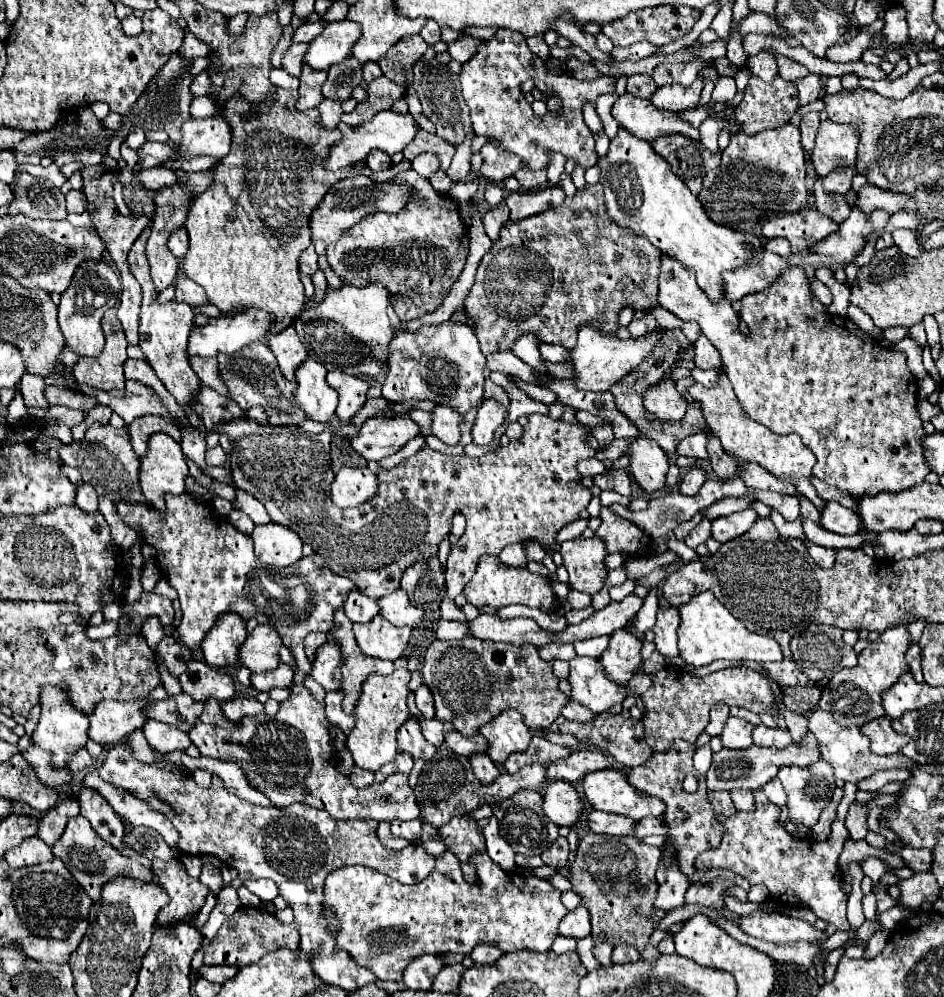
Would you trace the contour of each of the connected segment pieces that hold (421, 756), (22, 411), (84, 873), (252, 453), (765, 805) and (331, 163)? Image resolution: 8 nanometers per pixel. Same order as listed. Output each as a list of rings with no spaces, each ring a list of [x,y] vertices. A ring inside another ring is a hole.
[[[415,717],[407,719],[401,725],[401,729],[397,733],[397,741],[399,741],[399,749],[411,753],[413,759],[415,759],[415,767],[413,767],[413,771],[409,775],[409,783],[411,783],[411,787],[415,787],[417,779],[419,779],[421,771],[423,771],[423,765],[435,755],[435,747],[431,743],[427,743],[427,739],[421,733],[419,719],[415,719]]]
[[[17,390],[15,397],[8,407],[7,421],[10,425],[18,422],[24,422],[28,417],[27,408],[24,405],[24,401],[21,392]]]
[[[81,815],[73,817],[67,823],[65,833],[61,835],[59,843],[53,847],[53,855],[59,857],[67,865],[67,869],[71,871],[71,875],[79,881],[79,885],[87,891],[87,895],[93,901],[99,901],[101,899],[103,885],[107,885],[109,881],[113,881],[117,877],[133,877],[133,879],[141,879],[141,881],[147,881],[147,883],[153,883],[155,881],[153,869],[143,867],[139,861],[135,861],[131,857],[123,857],[117,849],[113,849],[111,845],[107,845],[107,841],[103,841],[91,829],[89,821],[85,817],[81,817]]]
[[[529,415],[529,423],[523,427],[523,435],[519,441],[511,441],[501,451],[491,451],[483,457],[447,455],[425,445],[419,453],[403,459],[395,469],[381,471],[377,475],[379,495],[359,507],[349,509],[339,509],[337,505],[333,505],[327,491],[323,491],[323,487],[319,491],[319,481],[323,477],[315,477],[319,475],[315,473],[315,469],[329,469],[329,431],[313,435],[297,425],[273,427],[261,425],[253,419],[235,419],[235,423],[223,425],[223,429],[215,429],[215,433],[229,435],[231,473],[235,485],[259,499],[271,515],[273,523],[281,523],[293,529],[303,543],[309,543],[313,551],[327,561],[333,573],[345,575],[347,579],[355,581],[357,589],[373,599],[381,599],[399,589],[399,581],[405,569],[409,569],[417,561],[427,561],[429,557],[437,555],[439,543],[451,531],[451,519],[455,513],[461,513],[467,519],[467,529],[463,539],[459,539],[459,543],[451,547],[445,571],[449,599],[455,599],[471,581],[481,555],[499,555],[503,547],[525,541],[555,545],[555,537],[561,527],[573,523],[579,517],[579,511],[583,511],[593,499],[591,491],[581,483],[581,473],[577,471],[579,461],[591,459],[597,453],[585,443],[587,437],[593,437],[593,431],[585,425],[565,423],[547,415]]]
[[[847,783],[844,795],[837,808],[837,819],[831,825],[831,834],[825,841],[817,839],[795,839],[791,837],[783,825],[779,823],[781,809],[771,803],[763,789],[755,789],[755,811],[735,811],[731,817],[717,815],[717,821],[725,827],[723,841],[719,849],[705,851],[697,857],[697,863],[709,865],[709,867],[727,867],[731,871],[737,871],[741,877],[745,877],[751,885],[763,883],[769,889],[769,897],[773,901],[779,901],[781,905],[805,905],[809,907],[819,919],[833,923],[837,929],[847,931],[847,895],[841,889],[841,871],[837,865],[837,859],[841,855],[843,843],[849,837],[845,827],[845,817],[858,791],[857,785]]]
[[[387,109],[387,111],[379,111],[373,119],[365,121],[363,125],[357,125],[357,127],[349,127],[345,123],[341,123],[337,127],[341,131],[341,139],[329,147],[329,153],[327,157],[323,159],[323,165],[327,171],[339,171],[343,167],[349,167],[353,163],[361,163],[367,159],[369,151],[373,149],[381,149],[385,151],[387,155],[393,155],[397,151],[403,151],[407,143],[411,143],[417,133],[419,133],[419,123],[413,119],[411,113],[399,113],[399,111],[393,111],[393,109]]]

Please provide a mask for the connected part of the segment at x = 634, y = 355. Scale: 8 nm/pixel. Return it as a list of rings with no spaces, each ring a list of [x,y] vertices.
[[[583,325],[577,333],[577,343],[573,349],[569,349],[569,357],[565,359],[573,367],[573,383],[577,389],[583,391],[609,391],[611,385],[615,385],[621,377],[625,377],[633,367],[637,367],[647,355],[651,355],[653,347],[657,345],[659,333],[651,331],[639,339],[619,339],[619,337],[607,337],[599,333],[597,329]]]

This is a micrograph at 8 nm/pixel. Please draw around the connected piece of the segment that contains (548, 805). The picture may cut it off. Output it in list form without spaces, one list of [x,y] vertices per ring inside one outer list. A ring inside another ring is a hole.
[[[553,781],[545,787],[543,799],[545,799],[543,811],[557,825],[577,827],[581,823],[585,803],[573,785],[565,781]]]

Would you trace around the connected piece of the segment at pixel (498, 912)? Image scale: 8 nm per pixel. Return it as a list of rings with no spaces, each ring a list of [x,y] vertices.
[[[447,851],[437,859],[435,869],[421,883],[403,885],[371,867],[355,865],[335,869],[325,879],[325,907],[333,911],[337,919],[335,929],[335,949],[347,951],[361,967],[373,971],[381,981],[401,981],[405,967],[425,955],[443,955],[443,953],[471,953],[479,943],[497,945],[501,951],[531,949],[545,953],[551,949],[551,943],[559,935],[559,921],[567,915],[565,905],[561,903],[561,891],[555,889],[549,881],[539,877],[529,877],[525,873],[505,873],[501,871],[495,883],[471,885],[463,879],[457,857]]]

